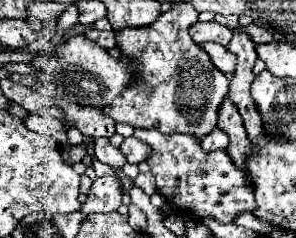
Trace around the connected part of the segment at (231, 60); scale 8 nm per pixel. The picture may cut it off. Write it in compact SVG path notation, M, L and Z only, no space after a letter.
M200 42L198 44L212 60L212 64L222 70L222 72L234 72L234 66L236 66L236 56L230 54L224 46L216 44L216 42Z

